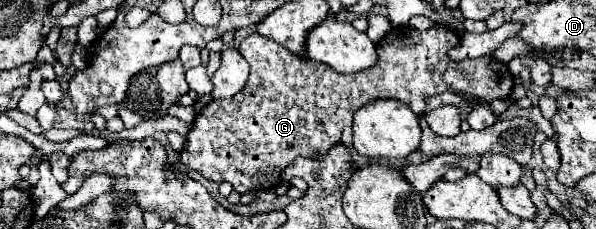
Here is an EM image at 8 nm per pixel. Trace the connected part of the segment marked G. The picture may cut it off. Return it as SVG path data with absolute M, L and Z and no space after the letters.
M433 25L431 29L415 35L415 29L405 27L393 27L387 37L379 43L379 61L377 65L353 73L353 75L339 75L331 67L323 63L315 63L307 57L293 55L291 51L279 47L275 41L263 37L263 35L249 35L241 41L239 53L245 57L245 61L251 65L249 81L231 99L215 99L207 107L203 107L193 123L193 129L187 135L187 143L181 151L181 163L205 179L211 181L229 181L235 191L247 193L255 187L273 187L279 181L279 175L283 169L295 159L295 157L309 157L319 159L327 155L327 151L341 141L341 131L345 125L353 123L353 113L369 103L371 99L399 99L417 115L423 115L425 111L425 99L431 95L439 95L445 91L463 91L477 97L483 97L485 101L495 99L509 99L513 89L513 75L509 73L507 65L501 61L495 61L495 57L479 57L469 61L451 61L447 57L449 47L455 47L461 41L459 33L453 29L447 29L445 25Z

